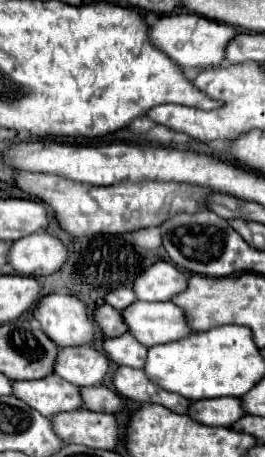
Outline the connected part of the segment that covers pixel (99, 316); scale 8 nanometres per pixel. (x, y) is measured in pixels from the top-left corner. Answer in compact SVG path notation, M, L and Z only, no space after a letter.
M102 304L94 310L94 322L100 326L104 336L120 336L126 332L126 324L122 324L122 316L118 310L110 308L108 304Z

